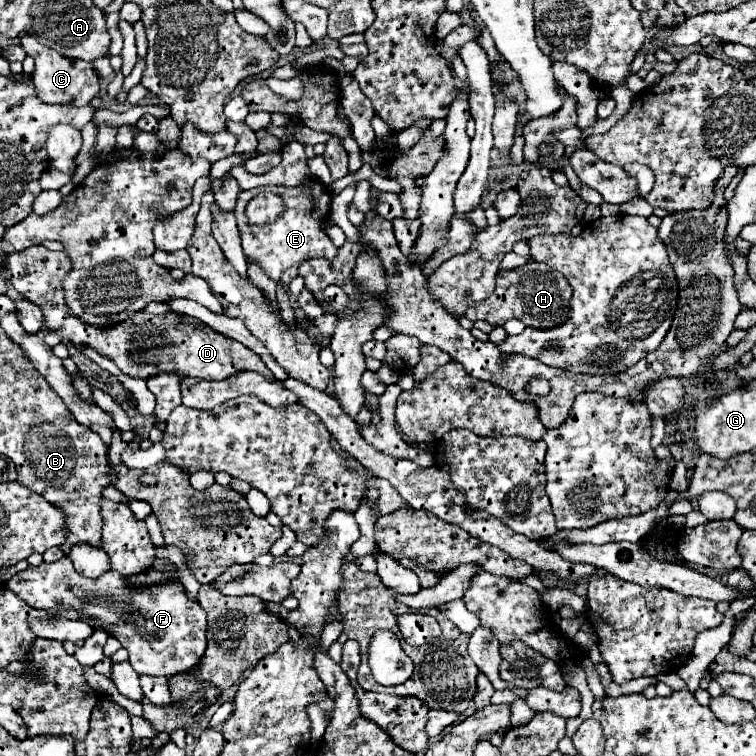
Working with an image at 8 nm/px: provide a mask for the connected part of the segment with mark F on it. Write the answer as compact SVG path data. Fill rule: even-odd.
M63 556L57 562L43 562L17 572L7 582L7 588L31 608L57 612L73 606L75 610L85 610L85 614L97 618L97 628L115 636L129 650L129 664L137 674L169 676L185 672L201 660L207 646L205 610L185 596L185 588L179 582L173 582L169 590L153 590L153 594L145 594L145 590L133 592L115 570L103 578L85 578Z

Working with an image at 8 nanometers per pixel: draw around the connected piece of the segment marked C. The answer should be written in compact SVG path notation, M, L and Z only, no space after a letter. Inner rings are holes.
M21 34L21 46L35 60L35 72L31 74L35 82L37 96L47 104L63 104L63 106L87 106L99 94L99 76L93 70L91 62L77 58L63 58L55 50L37 42L37 38L29 34Z

